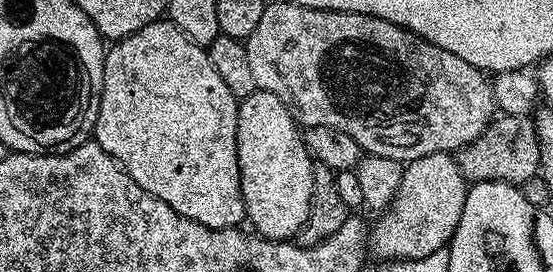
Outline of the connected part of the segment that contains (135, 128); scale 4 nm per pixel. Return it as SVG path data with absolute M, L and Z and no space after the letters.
M169 21L149 23L144 25L144 29L117 40L106 52L100 109L96 117L92 139L93 142L102 146L104 153L108 153L116 162L121 163L123 169L132 177L132 181L136 181L136 185L140 185L140 189L144 189L152 197L164 201L172 209L176 209L176 213L180 213L180 217L188 217L192 221L212 229L237 228L241 224L238 222L243 222L246 219L246 206L242 196L240 165L238 164L238 146L236 145L238 105L239 100L234 98L232 89L228 89L228 85L224 85L224 81L220 78L220 73L216 73L216 69L212 69L212 61L207 48L199 47L198 44L193 43L175 23Z

